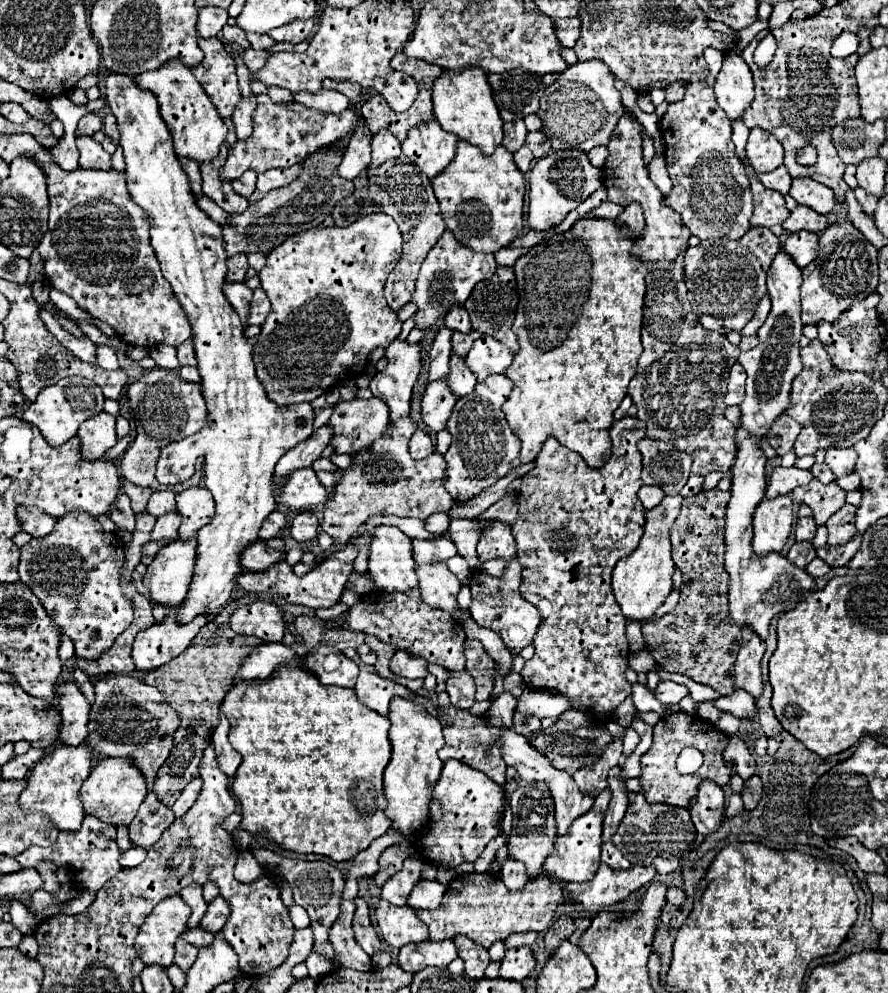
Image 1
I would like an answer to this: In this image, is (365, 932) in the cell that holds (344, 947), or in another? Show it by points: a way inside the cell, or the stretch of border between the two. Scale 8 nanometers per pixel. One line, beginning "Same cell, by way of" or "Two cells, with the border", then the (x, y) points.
Two cells, with the border (354, 900), (356, 905), (352, 922), (354, 936), (361, 949), (371, 956)

